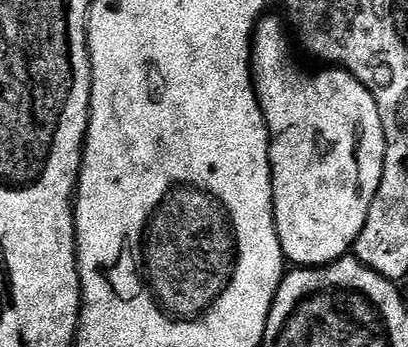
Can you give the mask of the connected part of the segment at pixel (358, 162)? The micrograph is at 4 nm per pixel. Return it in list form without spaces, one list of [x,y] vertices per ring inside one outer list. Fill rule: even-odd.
[[[266,16],[257,23],[253,33],[253,76],[257,88],[257,98],[261,101],[261,110],[265,114],[265,123],[269,126],[269,163],[273,169],[273,219],[277,225],[277,235],[281,251],[294,267],[325,266],[329,262],[337,262],[350,253],[351,247],[357,241],[359,232],[363,232],[363,224],[369,215],[371,204],[375,200],[375,192],[379,192],[379,184],[383,176],[385,163],[385,125],[381,119],[381,110],[377,101],[366,86],[344,68],[321,68],[318,74],[308,74],[297,63],[293,55],[293,46],[289,43],[289,34],[285,31],[286,23],[274,16]]]

